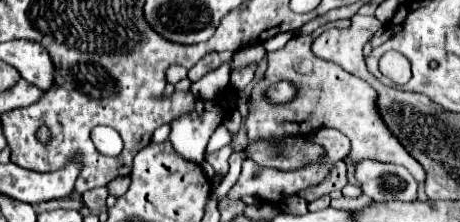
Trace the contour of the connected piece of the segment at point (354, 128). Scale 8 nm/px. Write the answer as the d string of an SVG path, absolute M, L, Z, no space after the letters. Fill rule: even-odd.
M313 31L309 35L295 35L287 41L287 45L275 53L267 53L269 67L265 71L263 81L259 81L251 91L251 105L249 105L249 117L247 117L247 133L249 141L253 139L281 139L285 135L309 135L311 131L319 127L335 127L351 141L351 159L373 159L381 163L397 163L407 167L407 171L419 181L425 183L425 169L421 163L417 163L403 147L401 143L389 133L389 129L383 125L381 117L375 109L377 93L375 89L365 83L363 79L347 73L333 61L317 59L311 51L313 39L321 35L319 31ZM279 81L289 81L297 87L297 95L281 105L275 105L267 101L265 89L271 85L277 85Z

